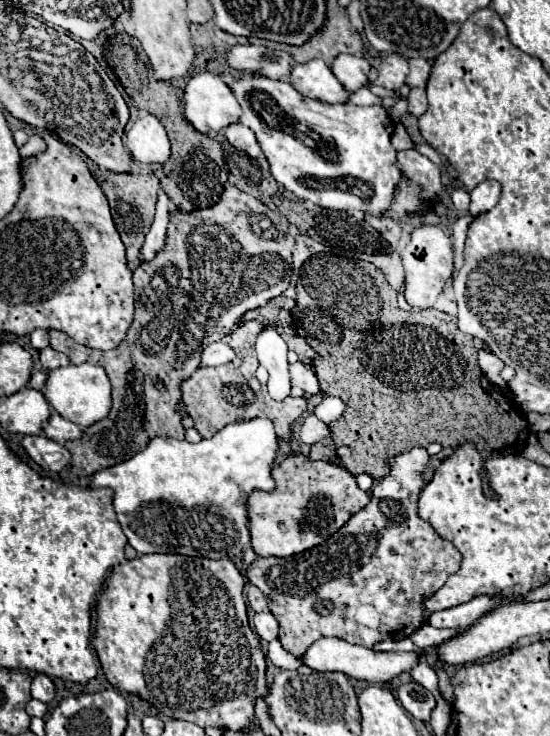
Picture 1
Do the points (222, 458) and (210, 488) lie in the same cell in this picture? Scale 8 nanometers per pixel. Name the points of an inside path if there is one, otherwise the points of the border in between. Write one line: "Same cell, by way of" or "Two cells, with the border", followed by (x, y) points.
Same cell, by way of (222, 473)

